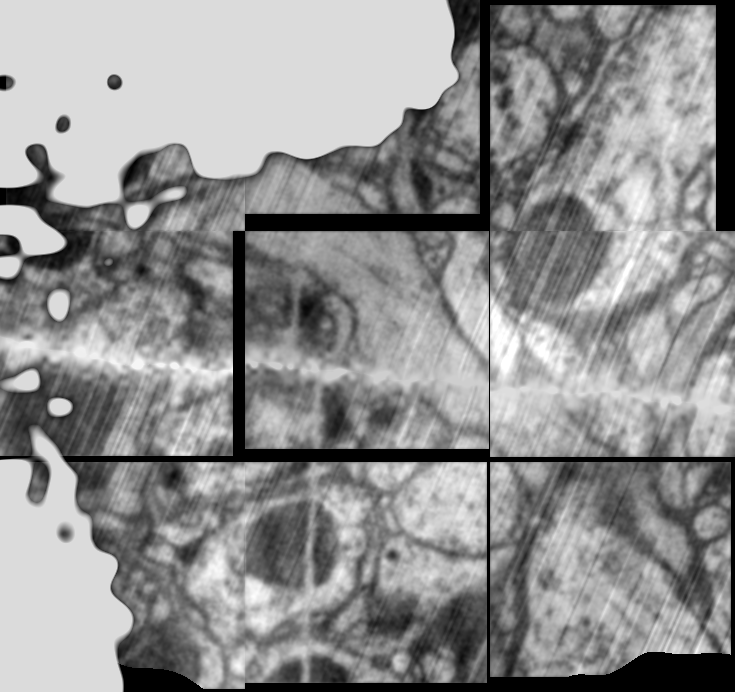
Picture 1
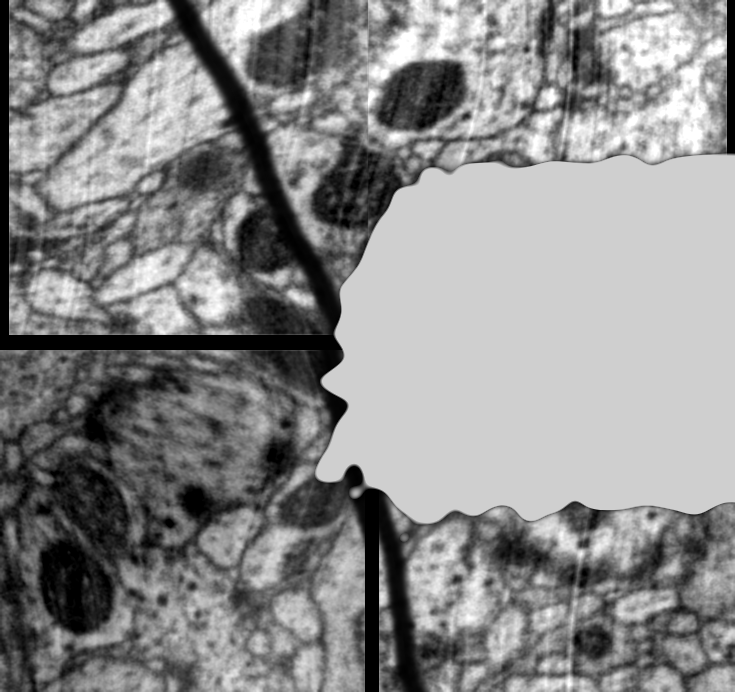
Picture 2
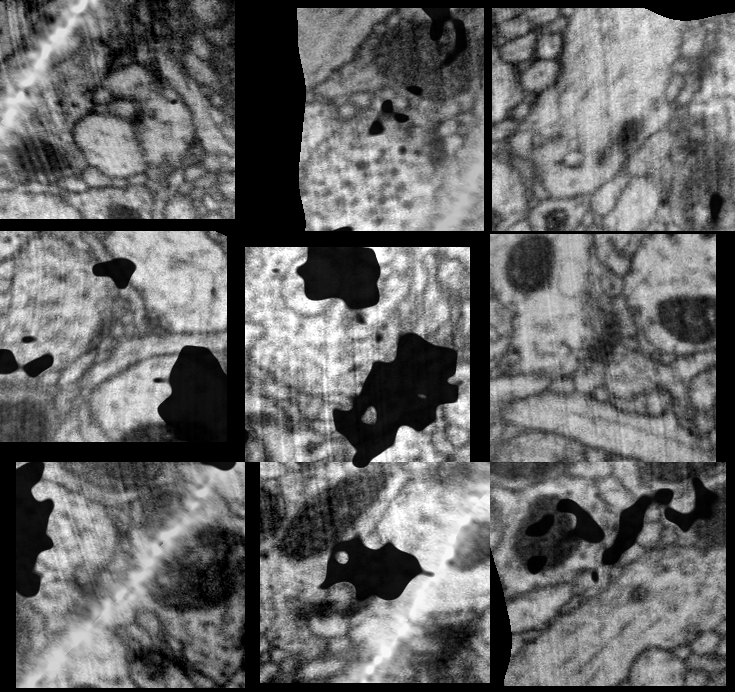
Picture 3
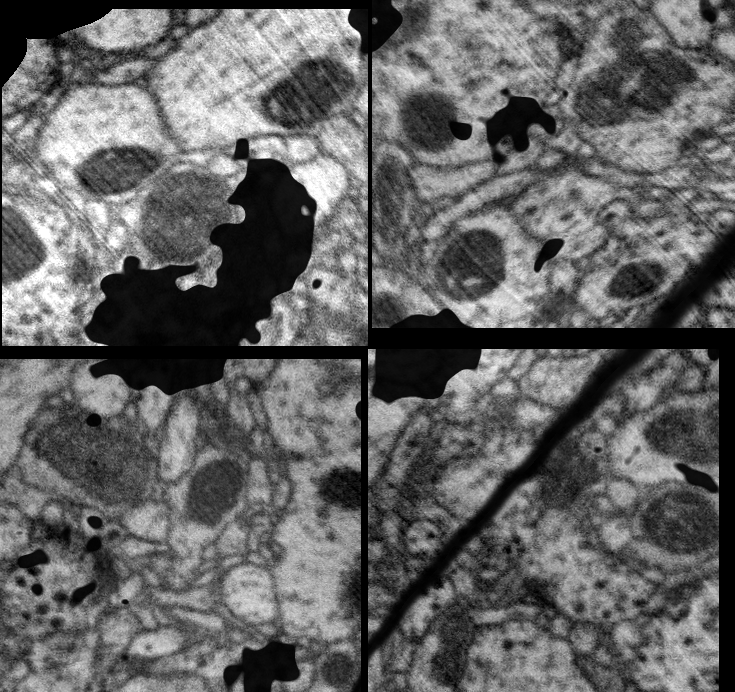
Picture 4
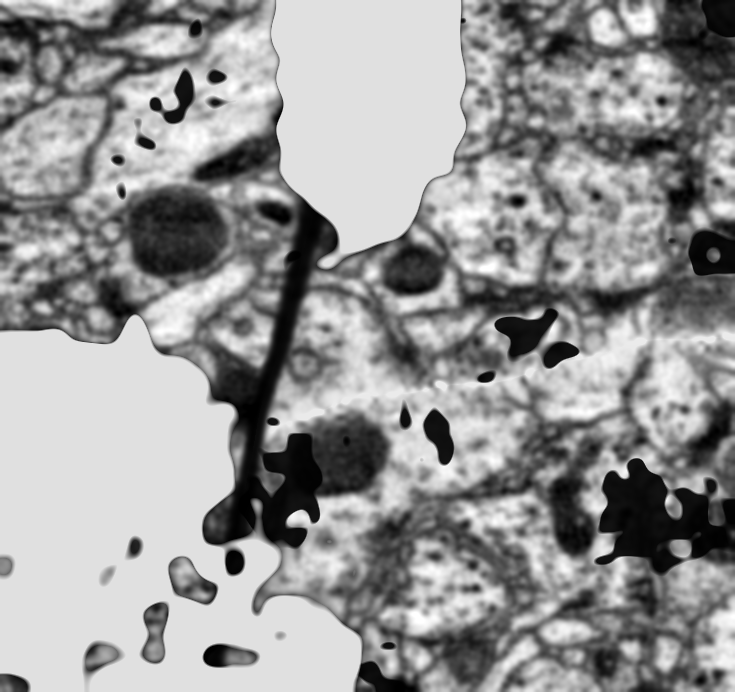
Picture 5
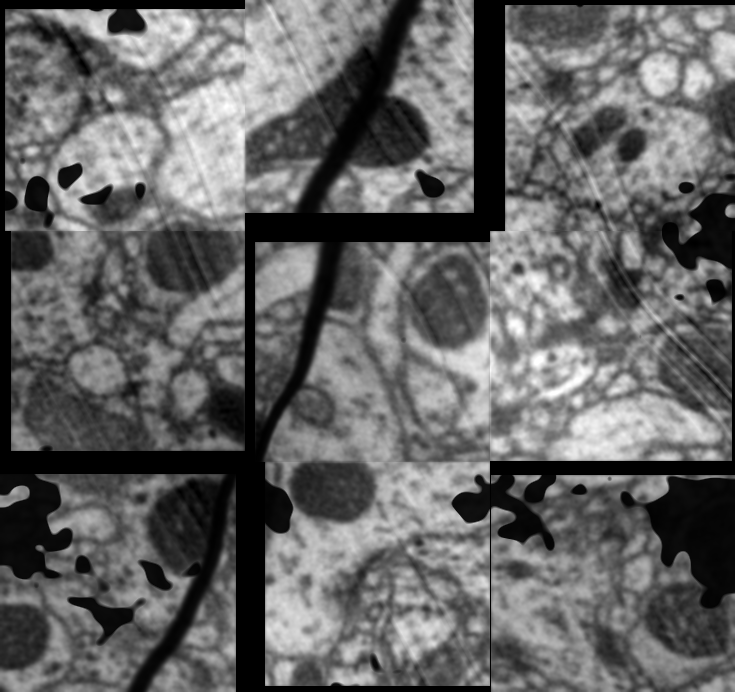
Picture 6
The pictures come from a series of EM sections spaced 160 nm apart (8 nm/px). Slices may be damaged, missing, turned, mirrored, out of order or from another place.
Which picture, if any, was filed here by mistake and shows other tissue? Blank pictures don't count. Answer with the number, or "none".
1

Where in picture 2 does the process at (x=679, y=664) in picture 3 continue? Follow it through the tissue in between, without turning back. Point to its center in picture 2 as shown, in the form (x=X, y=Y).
(x=53, y=292)

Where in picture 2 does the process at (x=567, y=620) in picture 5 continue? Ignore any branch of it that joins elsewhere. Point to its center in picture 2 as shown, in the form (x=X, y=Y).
(x=641, y=606)

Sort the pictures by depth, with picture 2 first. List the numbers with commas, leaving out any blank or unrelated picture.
2, 5, 6, 4, 3

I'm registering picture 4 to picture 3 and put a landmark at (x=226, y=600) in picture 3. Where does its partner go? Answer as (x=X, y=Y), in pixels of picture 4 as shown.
(x=664, y=119)

